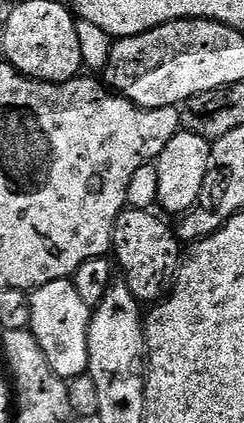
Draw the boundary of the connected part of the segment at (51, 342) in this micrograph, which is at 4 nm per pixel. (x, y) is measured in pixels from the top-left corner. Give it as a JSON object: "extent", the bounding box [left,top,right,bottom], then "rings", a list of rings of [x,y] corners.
{"extent":[29,279,91,382],"rings":[[[72,279],[47,282],[47,286],[32,289],[29,305],[29,328],[35,334],[39,346],[43,346],[43,354],[47,354],[51,370],[55,370],[55,374],[59,374],[67,382],[76,379],[77,376],[86,375],[89,371],[91,309],[87,302],[83,302],[83,298],[79,298],[79,290],[75,290]]]}

